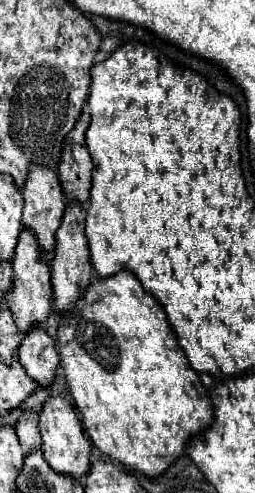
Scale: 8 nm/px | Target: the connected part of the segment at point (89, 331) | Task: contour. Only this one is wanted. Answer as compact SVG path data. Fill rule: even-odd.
M119 271L107 279L91 279L89 287L75 301L73 311L69 309L65 319L61 319L57 343L67 387L87 435L103 455L127 471L141 471L149 477L163 473L185 451L187 441L211 425L211 399L199 373L177 345L163 307L141 287L131 271Z

